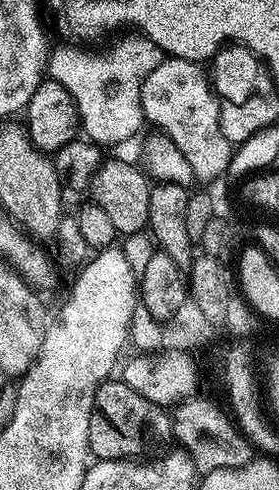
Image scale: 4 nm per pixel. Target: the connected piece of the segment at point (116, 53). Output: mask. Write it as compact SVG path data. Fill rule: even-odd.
M143 37L135 38L124 40L109 55L83 55L74 47L60 47L57 51L55 48L48 56L47 78L58 81L58 85L62 85L62 89L66 89L66 93L70 93L80 114L83 134L97 145L124 143L139 133L140 126L145 126L140 87L146 81L146 77L150 77L150 73L154 73L154 69L158 69L158 65L166 57L166 53L158 45L154 45L154 41Z

